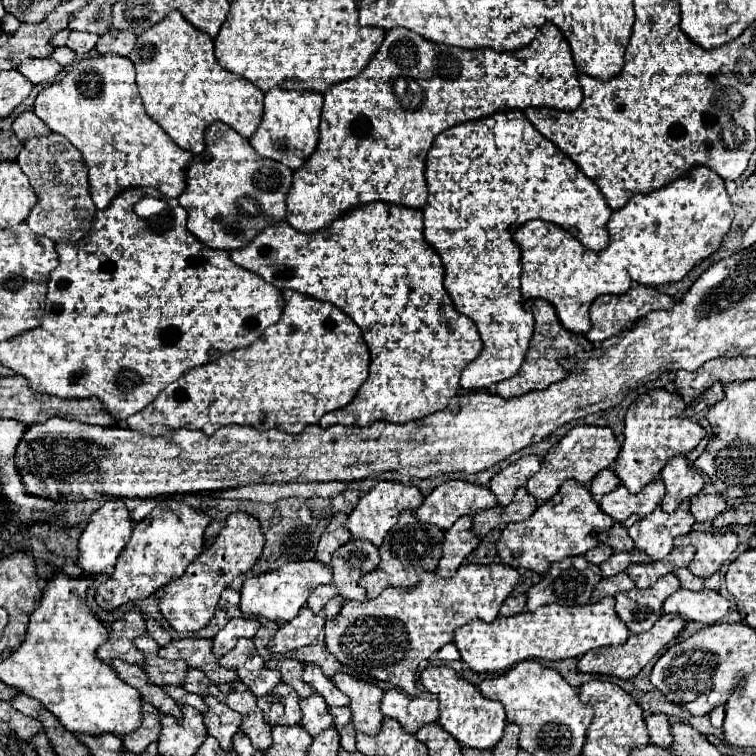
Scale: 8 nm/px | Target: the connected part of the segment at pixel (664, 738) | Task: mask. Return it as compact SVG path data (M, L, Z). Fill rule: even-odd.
M650 714L646 718L646 726L648 726L648 734L652 744L668 748L672 744L672 734L670 734L670 724L668 718L664 714Z

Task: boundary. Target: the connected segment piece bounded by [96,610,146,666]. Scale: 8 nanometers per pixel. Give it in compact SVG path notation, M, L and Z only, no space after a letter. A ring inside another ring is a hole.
M130 610L112 624L108 642L104 646L100 646L96 654L100 660L104 660L108 664L114 658L122 658L130 664L144 666L144 654L134 646L134 640L142 634L146 634L144 614L140 610Z

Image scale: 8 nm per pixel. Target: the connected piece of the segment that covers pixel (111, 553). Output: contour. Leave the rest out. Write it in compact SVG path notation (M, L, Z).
M108 500L102 508L98 508L92 516L90 522L86 526L86 530L80 536L80 544L78 544L78 564L82 564L82 572L86 576L92 574L104 574L110 572L122 552L122 548L128 544L130 540L130 532L132 532L132 520L130 520L130 512L126 510L122 500Z

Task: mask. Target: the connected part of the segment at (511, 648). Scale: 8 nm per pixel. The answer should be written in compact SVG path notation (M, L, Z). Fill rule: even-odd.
M602 598L596 604L584 606L558 606L546 604L536 612L520 612L514 616L498 616L492 624L482 620L474 620L454 634L454 644L460 650L462 660L470 666L470 670L486 674L508 670L514 664L530 658L544 660L562 660L562 658L578 658L592 648L624 644L628 638L628 628L616 616L614 598Z

